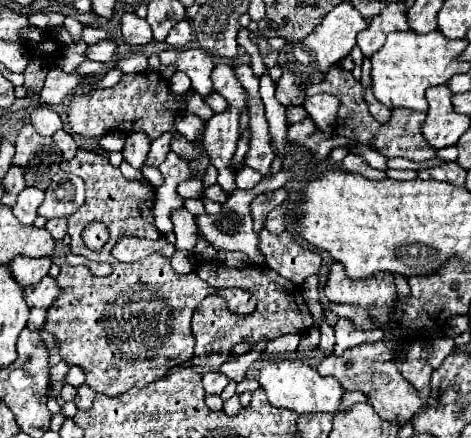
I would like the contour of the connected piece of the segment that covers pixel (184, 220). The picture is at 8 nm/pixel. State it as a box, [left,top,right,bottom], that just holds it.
[172,210,198,252]

